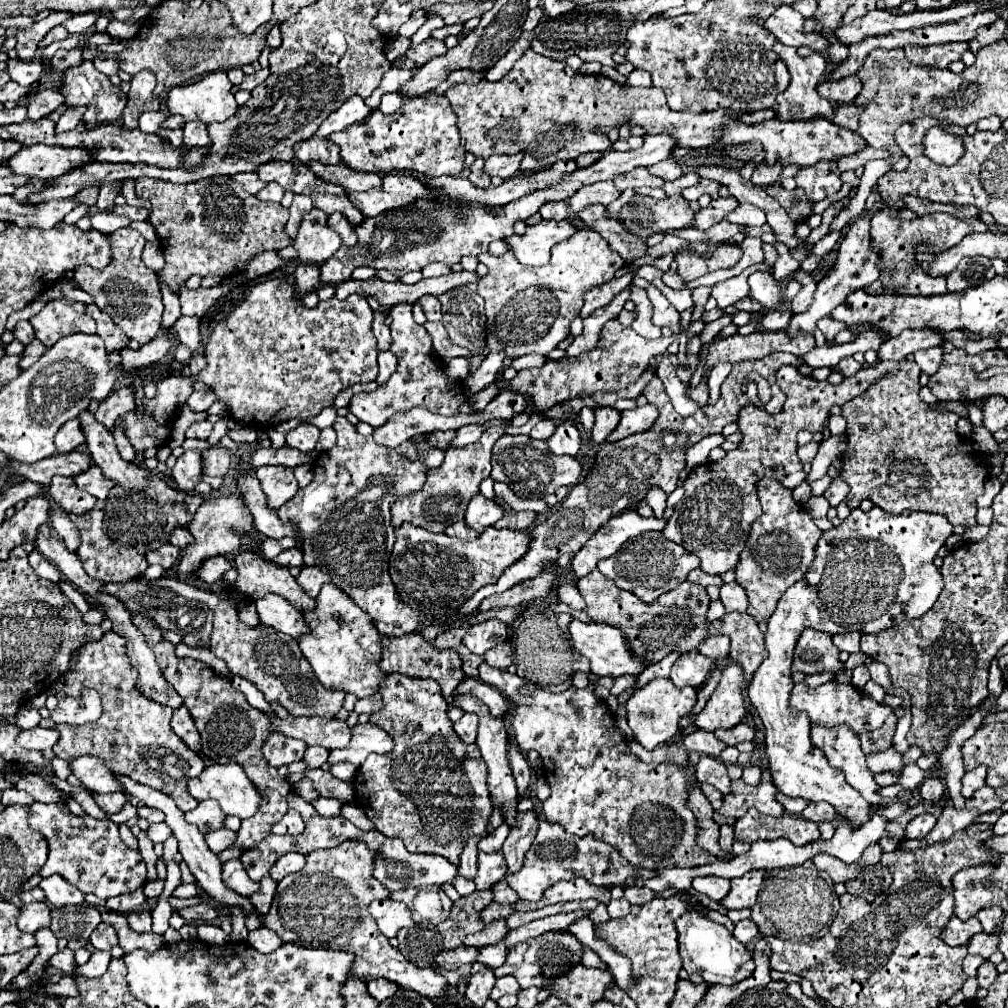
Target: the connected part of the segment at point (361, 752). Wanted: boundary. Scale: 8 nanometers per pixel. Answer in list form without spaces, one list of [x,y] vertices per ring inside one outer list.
[[[357,723],[353,727],[351,743],[345,749],[335,749],[329,753],[329,763],[335,765],[339,761],[349,761],[355,767],[363,765],[369,753],[389,753],[393,749],[391,737],[385,733],[385,729],[379,729],[379,725],[371,723]]]

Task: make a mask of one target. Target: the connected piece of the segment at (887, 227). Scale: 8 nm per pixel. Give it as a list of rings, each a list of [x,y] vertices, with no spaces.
[[[883,205],[873,217],[871,217],[871,245],[875,253],[879,253],[879,281],[885,287],[885,293],[889,295],[899,295],[899,287],[907,285],[911,269],[917,265],[917,253],[943,253],[949,247],[957,245],[967,233],[977,233],[977,231],[987,231],[987,223],[981,219],[955,219],[953,215],[947,213],[935,213],[935,215],[925,215],[925,217],[915,217],[915,219],[899,219],[897,209],[887,209]]]

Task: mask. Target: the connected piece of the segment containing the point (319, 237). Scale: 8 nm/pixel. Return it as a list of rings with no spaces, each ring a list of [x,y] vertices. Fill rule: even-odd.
[[[311,209],[293,239],[293,249],[297,257],[287,263],[305,263],[305,265],[323,265],[331,259],[341,247],[341,237],[327,227],[327,215],[319,209]]]

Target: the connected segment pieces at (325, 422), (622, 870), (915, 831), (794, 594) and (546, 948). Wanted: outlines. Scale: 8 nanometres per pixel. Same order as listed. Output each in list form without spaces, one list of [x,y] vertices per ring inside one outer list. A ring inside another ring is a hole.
[[[329,405],[329,407],[323,409],[319,415],[309,417],[309,419],[306,419],[304,422],[315,425],[317,429],[325,429],[325,427],[331,427],[335,419],[337,419],[337,409],[335,409],[335,405]]]
[[[539,819],[539,831],[535,835],[535,841],[531,843],[531,849],[525,855],[523,869],[515,875],[505,877],[505,881],[519,893],[521,899],[527,901],[539,901],[539,897],[549,889],[553,883],[565,879],[577,879],[585,877],[593,885],[603,885],[603,887],[625,887],[629,877],[637,877],[635,867],[625,861],[625,857],[619,855],[617,849],[611,845],[587,835],[587,837],[575,837],[563,831],[561,825],[549,823],[547,819]]]
[[[931,813],[917,815],[915,819],[911,819],[911,821],[907,823],[907,831],[905,831],[907,839],[913,839],[913,837],[923,837],[923,835],[927,835],[927,833],[933,829],[935,821],[937,821],[937,819],[935,819],[935,815],[931,815]]]
[[[871,507],[871,511],[867,513],[861,509],[853,509],[851,515],[839,527],[833,527],[831,531],[825,531],[821,535],[815,549],[815,561],[811,563],[809,571],[801,581],[791,585],[779,599],[775,613],[767,621],[767,635],[765,635],[767,657],[753,673],[751,683],[747,687],[747,697],[763,721],[769,769],[781,793],[789,797],[803,797],[807,801],[827,801],[855,827],[859,827],[871,817],[871,805],[867,805],[867,801],[863,801],[863,797],[851,785],[847,785],[839,769],[829,765],[823,751],[811,745],[809,719],[801,715],[793,715],[789,709],[789,693],[793,689],[793,681],[791,681],[793,649],[797,645],[799,635],[809,627],[827,631],[831,635],[847,633],[847,631],[881,633],[891,625],[899,625],[903,621],[911,621],[915,617],[925,615],[933,607],[933,603],[937,601],[943,589],[943,579],[933,559],[951,533],[953,533],[953,525],[947,521],[947,517],[939,513],[891,515],[879,507]]]
[[[549,931],[549,933],[543,933],[539,937],[533,937],[533,939],[527,939],[519,945],[515,945],[509,955],[507,955],[507,961],[497,967],[493,973],[497,977],[503,977],[503,975],[513,975],[517,979],[517,983],[521,985],[521,989],[527,989],[527,987],[543,987],[547,977],[559,977],[563,973],[567,973],[567,969],[575,967],[581,963],[581,955],[583,955],[583,945],[579,943],[579,939],[575,935],[571,935],[569,931]]]

